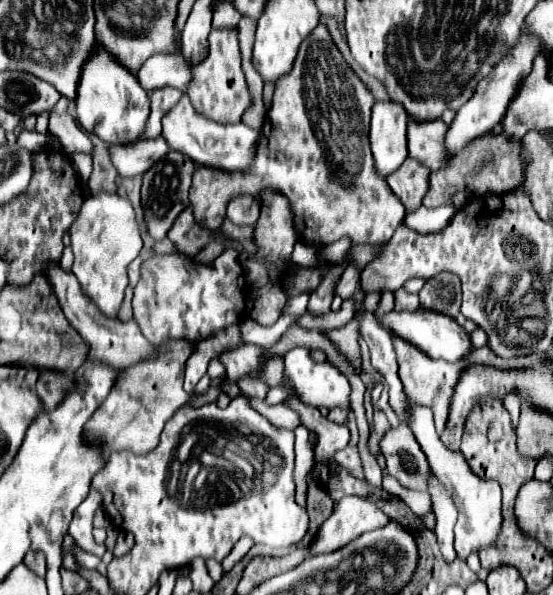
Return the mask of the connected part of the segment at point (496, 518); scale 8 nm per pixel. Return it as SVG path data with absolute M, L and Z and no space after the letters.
M410 399L408 401L408 409L410 409L410 429L416 437L416 441L420 443L422 451L428 457L428 463L434 471L434 475L438 477L438 481L442 481L442 487L446 489L446 493L450 493L450 497L454 497L454 505L458 509L458 523L454 527L456 539L454 539L454 547L460 559L466 559L472 551L484 549L486 545L494 545L494 541L498 539L498 533L502 529L502 491L500 485L496 481L482 481L478 477L474 477L474 473L470 473L470 467L466 465L466 459L462 457L462 453L450 451L442 439L438 437L438 431L434 427L434 419L432 419L432 411L428 407L422 407Z

